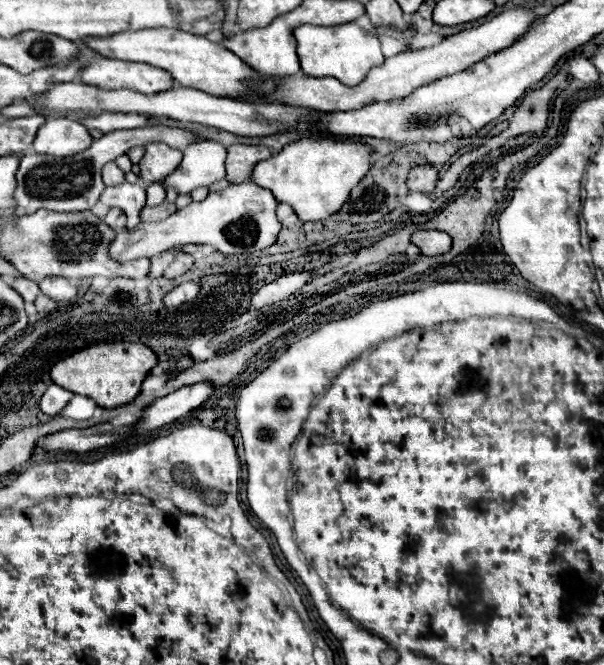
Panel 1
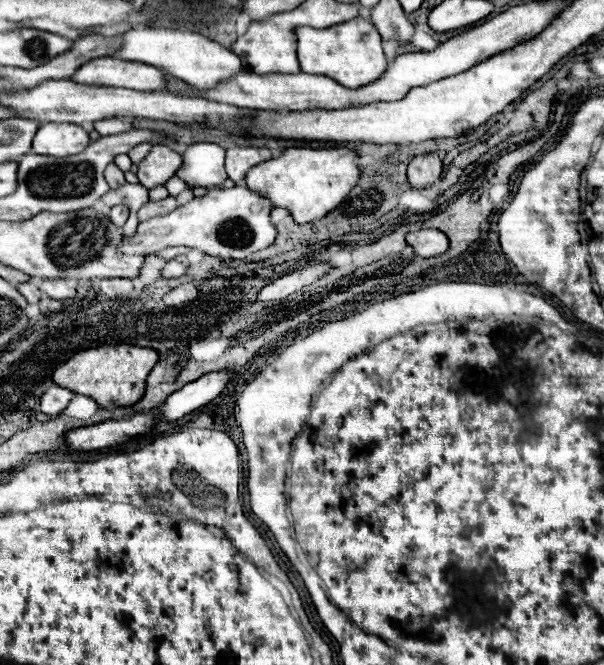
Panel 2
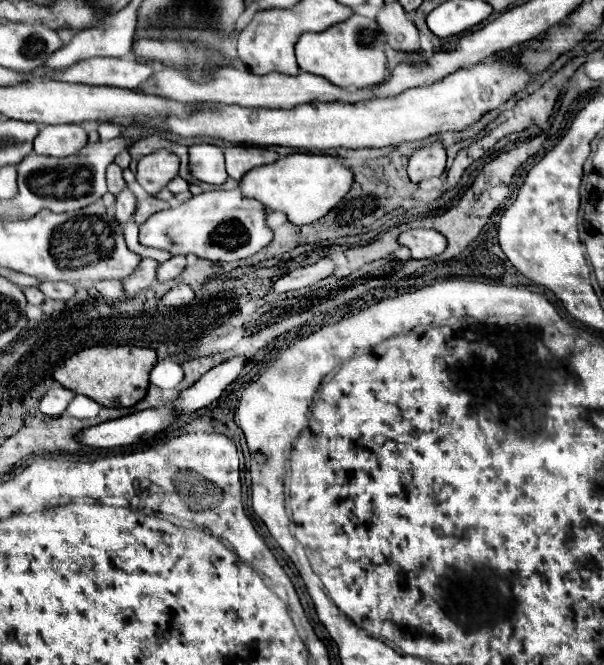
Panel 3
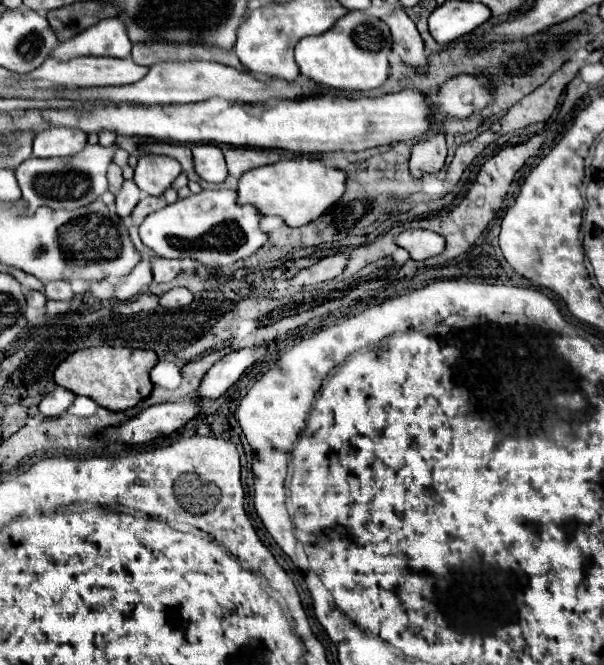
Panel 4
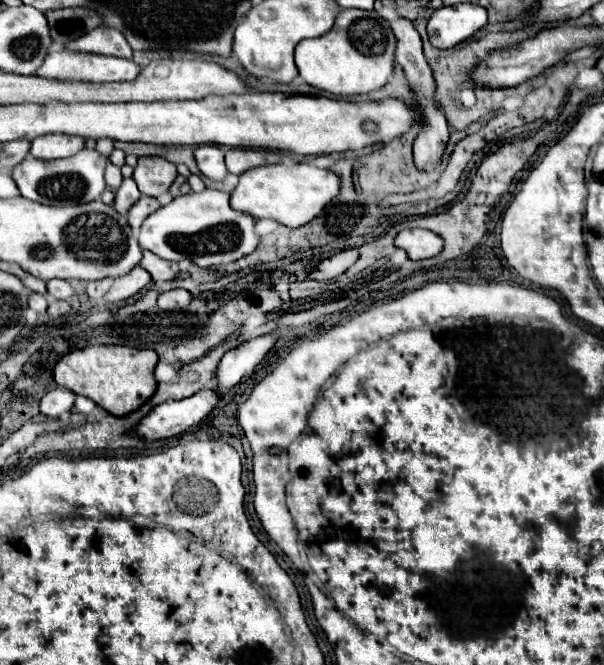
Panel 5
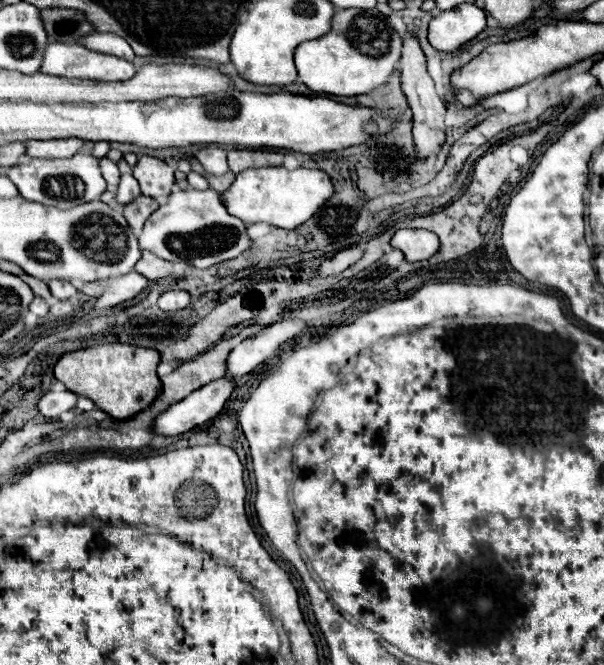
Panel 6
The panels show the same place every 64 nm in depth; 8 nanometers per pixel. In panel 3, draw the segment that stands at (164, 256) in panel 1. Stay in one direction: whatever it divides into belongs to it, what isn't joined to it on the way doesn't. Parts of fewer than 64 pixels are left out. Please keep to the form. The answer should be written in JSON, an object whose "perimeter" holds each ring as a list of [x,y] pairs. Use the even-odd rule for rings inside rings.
{"perimeter":[[[143,258],[138,264],[136,272],[122,282],[124,294],[126,296],[134,296],[136,292],[146,290],[156,280],[156,268],[158,268],[158,261],[151,258]]]}

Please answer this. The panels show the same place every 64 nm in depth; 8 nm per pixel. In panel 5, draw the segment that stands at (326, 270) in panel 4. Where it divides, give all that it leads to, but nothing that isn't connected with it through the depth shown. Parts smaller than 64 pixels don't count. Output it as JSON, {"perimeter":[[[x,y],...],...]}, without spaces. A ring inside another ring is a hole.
{"perimeter":[[[350,248],[350,250],[344,250],[340,254],[334,254],[332,258],[326,258],[326,260],[322,260],[316,266],[316,270],[312,270],[308,274],[308,280],[330,280],[330,278],[336,278],[336,276],[344,274],[356,260],[358,260],[358,250],[356,248]]]}

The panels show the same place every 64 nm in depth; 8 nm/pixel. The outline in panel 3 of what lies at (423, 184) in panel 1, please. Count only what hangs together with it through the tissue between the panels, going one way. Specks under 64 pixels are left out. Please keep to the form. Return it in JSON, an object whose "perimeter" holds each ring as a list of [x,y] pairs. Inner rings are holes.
{"perimeter":[[[434,142],[430,146],[418,148],[410,156],[408,164],[408,176],[412,182],[422,182],[432,176],[440,176],[446,168],[446,150],[440,142]]]}

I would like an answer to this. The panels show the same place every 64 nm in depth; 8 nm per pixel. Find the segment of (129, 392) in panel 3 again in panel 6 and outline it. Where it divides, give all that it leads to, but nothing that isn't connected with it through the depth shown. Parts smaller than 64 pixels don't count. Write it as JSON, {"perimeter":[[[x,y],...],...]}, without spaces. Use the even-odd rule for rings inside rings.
{"perimeter":[[[104,344],[64,354],[58,360],[54,374],[70,392],[90,398],[98,408],[116,420],[128,420],[128,416],[136,416],[136,412],[142,412],[152,404],[152,400],[156,400],[156,396],[160,396],[162,382],[156,374],[158,362],[160,354],[152,348]]]}

